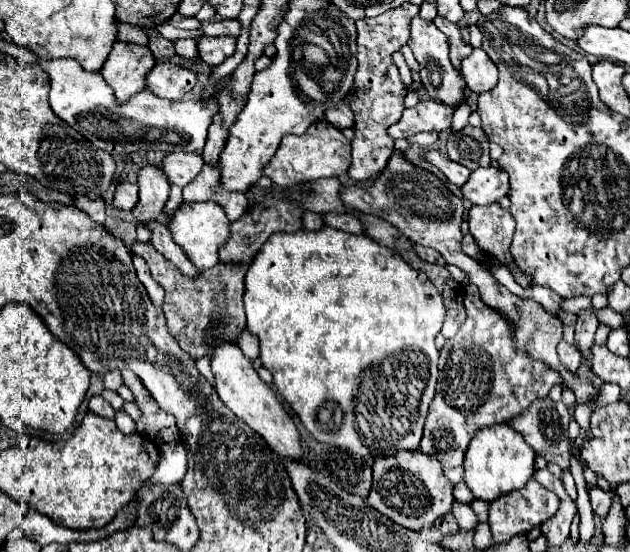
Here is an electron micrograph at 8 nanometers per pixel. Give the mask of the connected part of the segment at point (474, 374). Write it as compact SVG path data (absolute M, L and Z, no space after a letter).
M466 286L464 306L468 314L466 322L440 350L436 394L420 442L420 450L442 464L442 470L452 484L462 480L464 450L480 428L520 416L534 400L546 398L552 386L562 384L562 378L556 372L514 348L508 320L480 300L476 286Z

